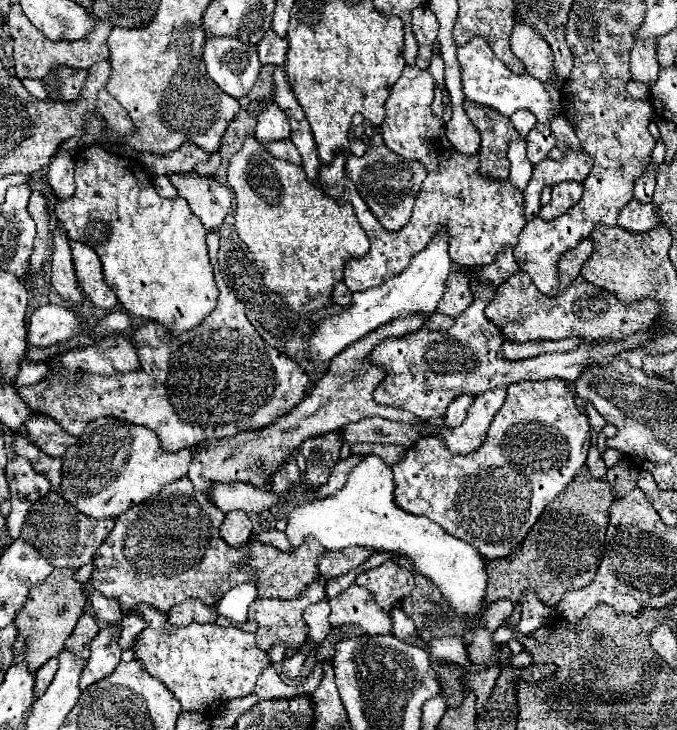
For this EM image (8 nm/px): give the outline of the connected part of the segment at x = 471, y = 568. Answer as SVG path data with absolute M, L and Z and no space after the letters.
M366 455L350 471L346 485L336 495L300 503L288 513L286 535L288 535L288 541L292 543L292 549L298 549L308 537L314 537L326 551L340 551L340 549L358 545L358 547L370 547L370 549L376 549L376 551L390 551L390 553L396 553L396 555L404 555L404 557L414 561L416 569L422 575L426 575L428 579L432 579L440 587L444 599L450 601L456 615L460 615L464 619L474 619L476 615L480 615L480 609L482 609L480 603L484 599L484 589L486 589L486 571L484 571L482 555L476 549L472 549L468 543L448 535L432 519L412 515L412 513L404 511L402 507L398 507L396 501L394 501L394 489L396 489L396 485L394 485L392 469L380 457Z

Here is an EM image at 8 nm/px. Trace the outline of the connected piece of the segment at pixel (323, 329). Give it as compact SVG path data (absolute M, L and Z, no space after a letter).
M446 229L436 231L432 239L428 241L426 249L418 251L402 273L384 281L380 287L374 287L368 291L356 291L352 295L352 303L342 307L340 313L320 319L318 327L312 329L310 339L308 339L308 359L318 369L324 371L334 355L344 351L348 345L352 345L366 333L384 325L386 321L400 317L400 315L410 315L410 313L432 313L444 293L444 281L450 269L448 245L450 245L448 231Z

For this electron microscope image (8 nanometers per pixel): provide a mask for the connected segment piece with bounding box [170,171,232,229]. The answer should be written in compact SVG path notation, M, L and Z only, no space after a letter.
M196 171L172 173L170 183L184 197L194 215L204 223L206 229L220 229L230 205L232 193L212 177L198 175Z

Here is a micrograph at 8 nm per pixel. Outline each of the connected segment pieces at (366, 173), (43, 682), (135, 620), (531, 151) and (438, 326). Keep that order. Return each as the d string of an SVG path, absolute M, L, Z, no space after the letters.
M368 145L362 157L350 155L346 161L346 173L354 181L358 193L362 195L362 199L366 201L374 217L388 231L400 231L404 223L410 221L412 207L428 175L426 167L420 161L404 159L402 155L396 155L394 151L390 151L386 145Z
M52 657L48 659L48 663L44 663L38 671L36 671L36 685L34 685L34 697L42 697L44 691L48 689L48 685L52 683L54 679L54 673L58 669L58 657Z
M126 613L124 619L122 619L122 639L118 641L120 649L126 651L126 649L132 645L132 639L134 639L144 627L146 627L146 625L144 625L144 621L140 619L138 613L134 613L134 615Z
M536 123L526 137L526 143L528 143L528 161L532 165L538 165L540 161L544 161L548 157L548 151L556 145L556 137L554 137L550 125Z
M432 313L430 319L428 319L428 329L430 331L446 331L446 329L452 327L452 323L454 323L454 317Z

